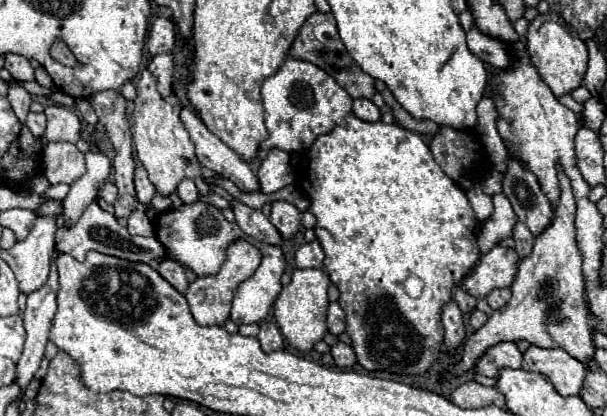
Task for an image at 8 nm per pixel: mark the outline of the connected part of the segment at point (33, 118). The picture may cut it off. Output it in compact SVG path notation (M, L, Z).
M28 113L26 127L32 131L32 135L44 135L44 131L46 131L46 117L42 113Z

